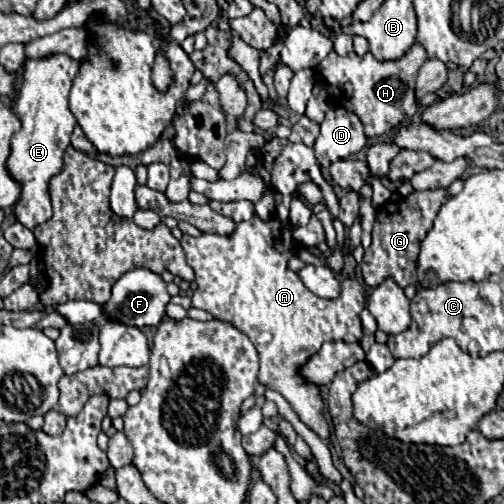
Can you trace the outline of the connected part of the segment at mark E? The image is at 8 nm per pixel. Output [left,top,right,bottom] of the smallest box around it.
[8,54,80,230]

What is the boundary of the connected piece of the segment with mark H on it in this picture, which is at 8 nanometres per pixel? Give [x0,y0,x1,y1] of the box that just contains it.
[318,42,428,138]

